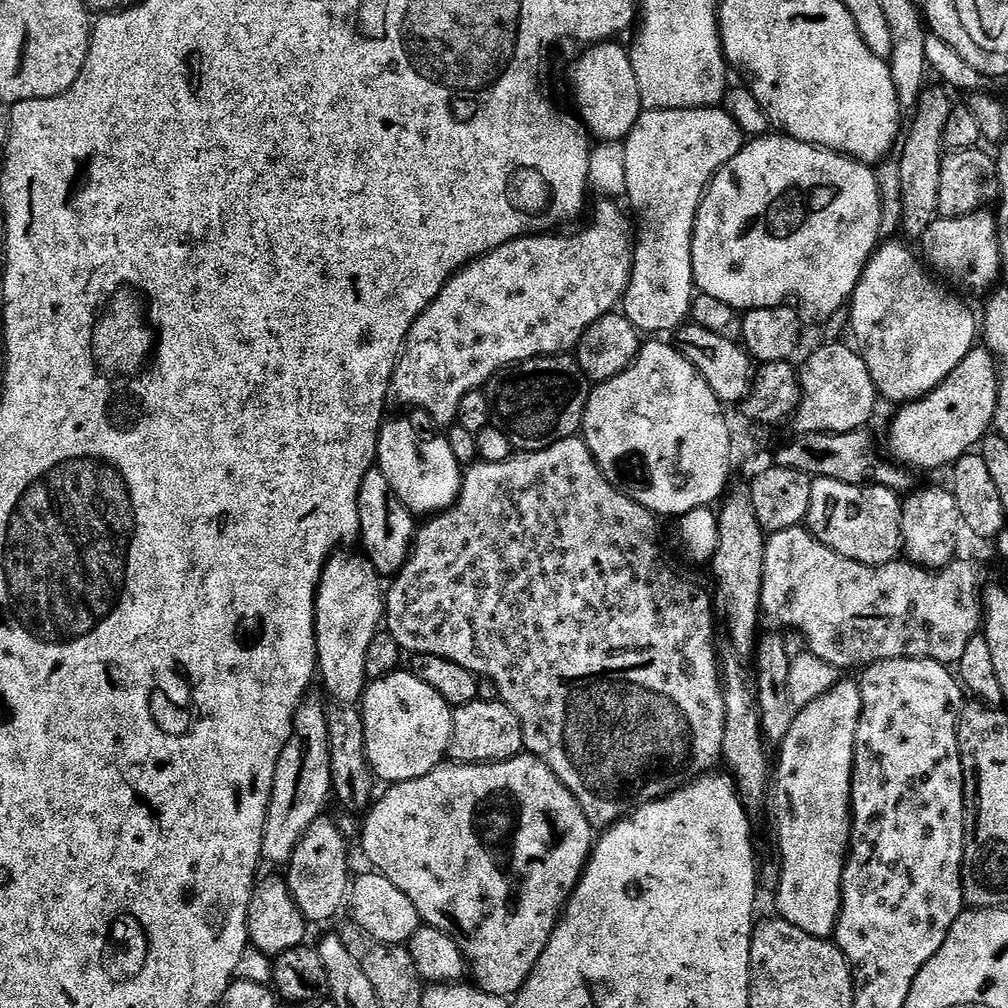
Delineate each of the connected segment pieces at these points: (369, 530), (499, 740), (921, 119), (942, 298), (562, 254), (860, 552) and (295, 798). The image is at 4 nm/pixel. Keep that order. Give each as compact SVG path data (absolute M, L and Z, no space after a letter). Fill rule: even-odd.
M372 467L366 478L362 478L362 486L358 490L358 518L358 540L364 543L363 555L368 557L380 577L399 576L412 552L412 542L418 524L417 521L412 521L415 520L413 513L397 498L394 490L390 490L390 482L386 482L386 474L382 474L379 467Z
M477 698L453 707L452 737L448 756L458 764L497 764L524 752L522 726L514 714L496 698Z
M932 82L925 86L918 94L918 102L911 113L912 126L907 127L906 135L903 137L904 149L900 152L900 220L908 232L915 234L923 233L932 223L938 219L938 178L942 176L942 162L946 155L944 146L944 134L946 132L946 121L950 119L950 110L954 106L953 97L949 89L939 82Z
M881 243L876 251L872 253L872 257L868 259L868 265L864 268L862 278L858 282L858 286L852 292L850 301L850 309L852 308L852 332L856 335L854 341L855 347L860 353L860 357L866 362L866 366L870 370L870 378L874 378L874 386L877 393L881 397L884 396L888 400L900 400L899 402L911 402L921 399L933 392L948 375L962 362L962 358L966 358L966 354L970 354L974 345L978 340L978 316L971 312L962 301L956 296L951 296L944 288L939 288L930 277L927 276L925 265L918 259L917 253L912 253L904 244L887 244Z
M604 198L599 201L600 205L596 208L596 213L592 216L592 221L589 222L588 225L585 226L581 232L572 232L569 236L548 236L552 234L533 234L530 236L517 236L515 240L511 240L510 242L506 242L502 246L498 246L494 249L493 252L486 252L483 256L476 257L475 260L464 265L463 268L460 269L456 275L451 276L447 282L444 283L444 288L442 291L435 296L434 299L428 303L426 306L426 310L422 310L422 314L412 323L412 329L408 332L408 337L404 339L404 347L400 354L400 361L396 363L396 369L394 370L394 374L392 375L392 386L390 389L390 396L393 401L397 400L400 404L409 404L412 408L421 408L422 411L425 412L426 415L429 416L432 420L446 420L445 422L455 421L456 415L458 414L458 402L462 402L462 394L470 394L471 392L475 392L477 390L483 389L485 385L487 385L488 381L492 379L493 376L496 375L497 372L502 368L507 368L514 364L521 364L524 360L533 360L536 356L558 356L561 354L568 354L573 351L580 343L580 340L586 334L588 330L596 322L598 322L601 316L605 316L608 313L615 313L617 311L618 305L624 299L624 292L628 289L628 283L630 282L630 274L632 273L632 250L634 247L634 224L630 219L629 213L625 211L623 207L619 208L619 203L613 202L611 199Z
M815 477L810 490L810 510L806 527L822 546L842 554L842 558L850 558L859 564L891 564L901 555L904 547L902 538L902 500L891 488L883 488L881 484L861 486L838 482L834 478Z
M320 712L296 715L292 736L279 755L266 825L262 834L261 861L265 865L287 865L309 826L323 815L327 798L332 794L331 758L326 722Z

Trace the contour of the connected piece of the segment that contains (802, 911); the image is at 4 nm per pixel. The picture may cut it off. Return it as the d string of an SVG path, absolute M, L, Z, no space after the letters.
M841 678L822 698L810 702L810 706L796 712L794 722L790 726L790 734L786 734L786 742L778 750L780 761L776 764L776 828L780 831L780 852L778 851L778 868L780 882L776 889L775 911L779 919L798 926L798 930L806 930L806 934L828 938L836 931L836 919L840 917L840 891L842 890L842 874L844 862L848 858L848 846L852 843L852 763L854 762L854 746L856 731L862 714L862 696L859 683L855 679Z

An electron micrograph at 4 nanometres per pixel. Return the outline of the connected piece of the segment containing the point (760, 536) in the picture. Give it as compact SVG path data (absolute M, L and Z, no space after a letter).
M733 481L727 488L725 496L721 501L721 508L717 511L718 546L713 549L710 565L716 578L718 594L716 593L717 605L724 608L724 616L728 624L728 636L732 639L732 644L737 648L735 651L753 651L757 643L756 626L760 623L760 598L761 598L761 579L764 576L765 546L767 537L761 526L758 525L758 518L755 517L754 504L750 497L751 485L747 482Z

